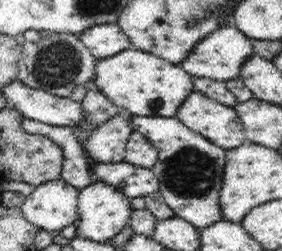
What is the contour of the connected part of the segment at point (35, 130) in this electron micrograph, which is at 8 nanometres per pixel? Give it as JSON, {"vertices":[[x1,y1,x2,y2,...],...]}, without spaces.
{"vertices":[[23,118,23,128,29,134,44,136,60,145,64,155,61,179,80,190,94,182,90,177,93,163,75,128,44,124,28,118]]}

